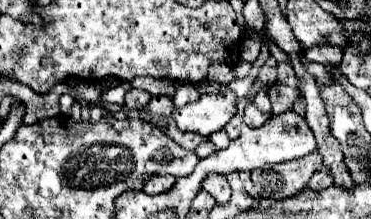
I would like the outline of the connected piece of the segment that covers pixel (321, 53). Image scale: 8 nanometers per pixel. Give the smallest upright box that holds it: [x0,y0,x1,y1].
[304,45,343,66]

